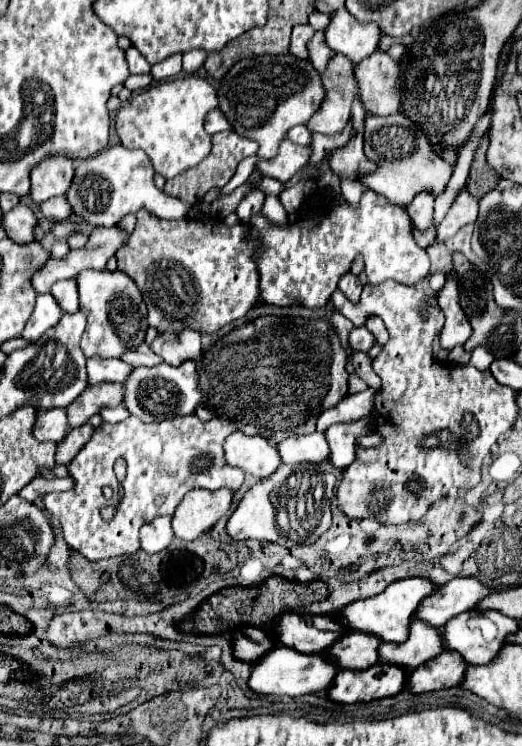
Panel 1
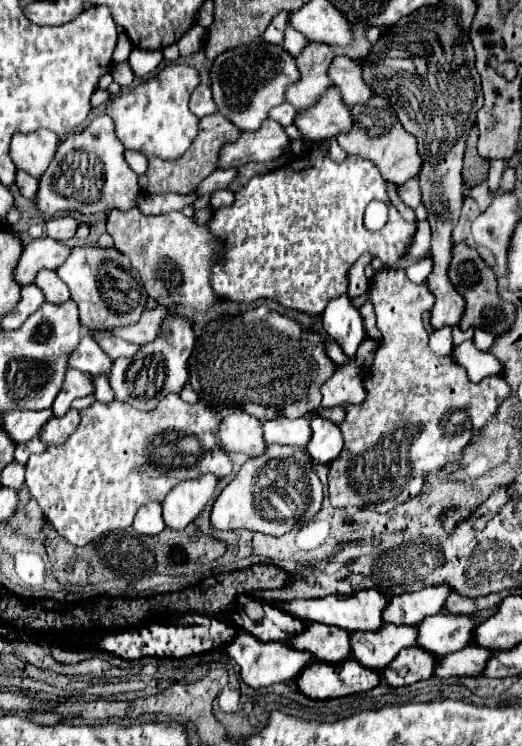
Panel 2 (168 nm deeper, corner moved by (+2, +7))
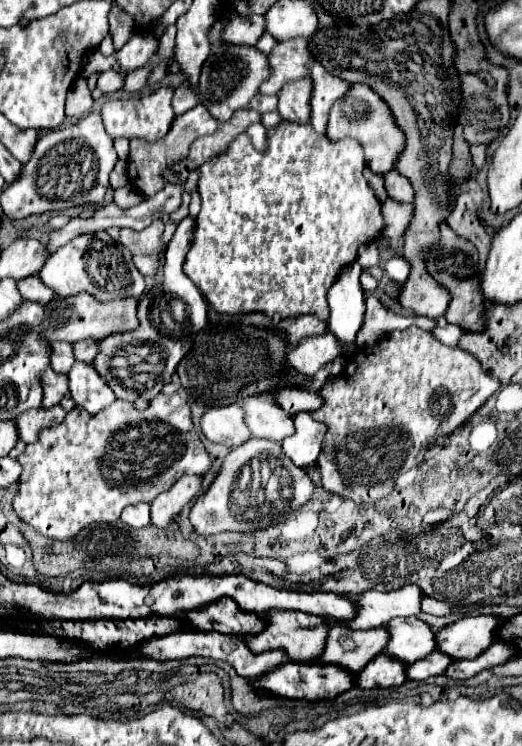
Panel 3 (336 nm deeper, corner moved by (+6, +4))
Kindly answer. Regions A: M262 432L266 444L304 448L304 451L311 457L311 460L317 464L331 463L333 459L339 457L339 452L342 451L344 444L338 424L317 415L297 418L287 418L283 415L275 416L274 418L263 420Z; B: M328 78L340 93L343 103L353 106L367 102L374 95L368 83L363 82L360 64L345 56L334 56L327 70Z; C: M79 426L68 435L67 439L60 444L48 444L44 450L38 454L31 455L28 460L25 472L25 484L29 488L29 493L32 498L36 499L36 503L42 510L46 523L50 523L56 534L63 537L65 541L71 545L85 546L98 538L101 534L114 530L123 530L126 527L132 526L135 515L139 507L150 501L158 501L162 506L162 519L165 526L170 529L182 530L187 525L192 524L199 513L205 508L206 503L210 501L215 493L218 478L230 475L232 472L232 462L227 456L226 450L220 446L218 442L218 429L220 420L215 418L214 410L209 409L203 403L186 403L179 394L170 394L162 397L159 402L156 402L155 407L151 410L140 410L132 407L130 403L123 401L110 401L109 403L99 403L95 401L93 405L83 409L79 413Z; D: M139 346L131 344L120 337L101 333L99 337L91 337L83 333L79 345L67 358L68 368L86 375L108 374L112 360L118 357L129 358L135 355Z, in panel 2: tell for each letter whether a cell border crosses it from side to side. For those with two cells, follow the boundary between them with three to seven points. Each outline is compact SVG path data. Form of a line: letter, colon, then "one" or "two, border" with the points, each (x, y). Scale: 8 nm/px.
A: two, border (310, 415), (310, 437), (304, 448)
B: one
C: two, border (217, 478), (211, 472), (204, 472), (193, 478), (181, 480), (161, 502)
D: two, border (96, 338), (98, 346), (111, 360)

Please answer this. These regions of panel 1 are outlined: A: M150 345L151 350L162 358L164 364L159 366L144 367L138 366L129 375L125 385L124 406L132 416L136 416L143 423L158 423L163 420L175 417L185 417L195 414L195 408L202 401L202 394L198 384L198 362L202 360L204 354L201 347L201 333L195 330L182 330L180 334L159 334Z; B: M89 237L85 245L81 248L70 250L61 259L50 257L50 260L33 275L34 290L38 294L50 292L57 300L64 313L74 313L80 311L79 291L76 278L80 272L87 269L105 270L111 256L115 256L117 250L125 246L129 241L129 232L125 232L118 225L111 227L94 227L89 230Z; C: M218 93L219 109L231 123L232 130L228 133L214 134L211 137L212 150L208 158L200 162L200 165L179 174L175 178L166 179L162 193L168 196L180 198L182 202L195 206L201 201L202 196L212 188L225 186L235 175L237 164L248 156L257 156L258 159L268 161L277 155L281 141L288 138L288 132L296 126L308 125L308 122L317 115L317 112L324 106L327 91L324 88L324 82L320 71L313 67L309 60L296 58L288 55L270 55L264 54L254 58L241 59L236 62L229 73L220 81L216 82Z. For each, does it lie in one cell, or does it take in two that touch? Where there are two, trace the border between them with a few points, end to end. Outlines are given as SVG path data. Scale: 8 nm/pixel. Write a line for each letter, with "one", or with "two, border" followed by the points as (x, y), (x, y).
A: two, border (197, 362), (193, 359), (188, 359), (178, 365), (164, 363)
B: two, border (75, 279), (61, 279), (51, 287), (50, 291)
C: two, border (232, 130), (244, 137), (253, 139), (259, 145), (256, 152), (257, 155)

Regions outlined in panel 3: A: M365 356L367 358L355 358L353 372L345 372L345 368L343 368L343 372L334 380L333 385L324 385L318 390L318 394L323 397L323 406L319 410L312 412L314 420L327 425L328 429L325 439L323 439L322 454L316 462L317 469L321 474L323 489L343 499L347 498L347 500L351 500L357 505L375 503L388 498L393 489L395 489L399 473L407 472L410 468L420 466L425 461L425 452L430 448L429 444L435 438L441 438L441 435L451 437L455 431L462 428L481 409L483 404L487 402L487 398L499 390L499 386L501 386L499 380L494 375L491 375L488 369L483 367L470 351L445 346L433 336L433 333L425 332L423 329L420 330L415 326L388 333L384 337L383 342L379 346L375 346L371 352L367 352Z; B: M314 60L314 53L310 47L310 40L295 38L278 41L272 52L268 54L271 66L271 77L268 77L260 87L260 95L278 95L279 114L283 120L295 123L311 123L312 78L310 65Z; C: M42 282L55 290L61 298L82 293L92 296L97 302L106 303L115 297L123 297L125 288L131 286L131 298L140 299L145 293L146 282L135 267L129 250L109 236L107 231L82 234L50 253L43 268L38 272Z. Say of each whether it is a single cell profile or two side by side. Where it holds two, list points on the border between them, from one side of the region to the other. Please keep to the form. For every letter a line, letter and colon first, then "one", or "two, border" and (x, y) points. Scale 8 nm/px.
A: one
B: two, border (309, 75), (307, 74), (294, 81), (288, 81), (278, 91), (278, 94)
C: one

